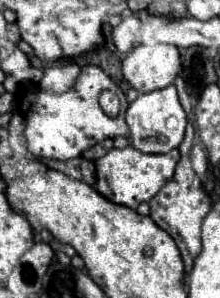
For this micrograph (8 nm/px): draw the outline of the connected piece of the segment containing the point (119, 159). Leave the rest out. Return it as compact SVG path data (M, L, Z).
M131 143L123 149L113 147L103 157L95 159L95 189L109 197L113 203L137 209L141 201L151 201L157 191L173 177L173 169L179 161L179 153L171 151L169 155L149 155L135 149Z

